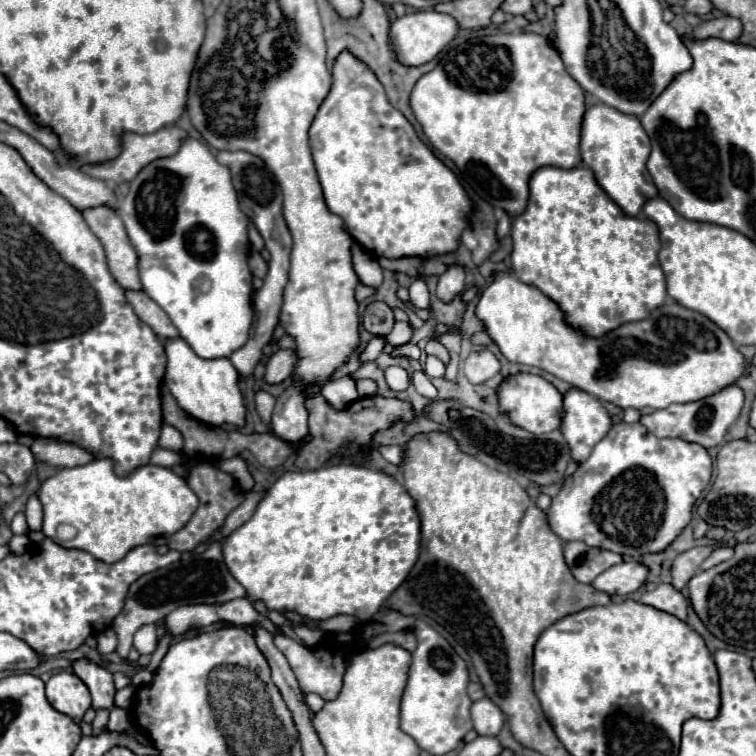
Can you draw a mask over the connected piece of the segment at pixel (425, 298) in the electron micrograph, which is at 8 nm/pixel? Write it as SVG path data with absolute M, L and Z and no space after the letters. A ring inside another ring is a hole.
M417 278L409 287L409 295L411 304L417 308L417 310L425 310L430 305L430 294L427 290L427 284Z

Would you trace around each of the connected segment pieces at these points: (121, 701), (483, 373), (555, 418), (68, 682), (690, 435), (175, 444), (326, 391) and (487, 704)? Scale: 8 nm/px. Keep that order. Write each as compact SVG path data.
M127 686L127 688L119 690L117 696L115 696L115 706L129 708L129 704L131 704L131 700L133 700L133 694L135 694L135 688L133 688L133 686Z
M489 350L473 352L463 364L463 372L469 378L469 382L473 382L473 384L485 382L487 378L497 374L499 370L501 370L501 364Z
M519 372L515 376L505 378L499 388L499 404L501 404L501 412L505 412L515 426L519 426L527 432L545 434L545 432L557 430L561 426L563 394L541 376Z
M65 670L49 678L47 700L55 710L71 716L75 722L81 722L83 714L91 706L91 694L83 680Z
M733 384L731 388L723 388L723 392L709 396L707 400L699 400L699 402L691 402L691 404L673 404L669 408L655 410L653 414L641 416L641 424L657 438L667 438L667 436L683 438L687 442L701 444L703 448L709 450L723 442L727 430L739 418L741 408L743 408L743 390L737 384Z
M165 424L159 436L159 446L161 448L169 448L169 450L181 450L183 448L183 436L177 428Z
M349 376L325 382L321 388L321 394L329 404L335 404L335 408L339 408L339 404L349 404L351 400L359 398L355 390L355 382Z
M481 698L481 700L473 702L471 718L473 718L473 728L481 736L497 736L505 724L503 712L489 698Z

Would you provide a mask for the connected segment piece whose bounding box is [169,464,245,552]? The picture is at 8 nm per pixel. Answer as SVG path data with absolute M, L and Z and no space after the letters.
M197 464L189 478L187 478L187 484L191 486L191 490L197 494L199 498L199 508L195 510L195 514L191 516L191 520L179 530L175 532L171 538L169 538L169 548L173 550L179 550L179 552L185 552L185 550L195 550L199 544L207 542L213 538L213 534L225 524L225 518L231 510L235 510L243 500L245 500L245 494L243 490L239 488L239 484L223 470L217 470L213 468L211 464Z

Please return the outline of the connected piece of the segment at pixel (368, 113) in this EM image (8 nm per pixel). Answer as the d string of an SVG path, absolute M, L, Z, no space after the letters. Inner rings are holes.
M343 50L335 58L331 74L333 74L333 86L331 86L327 98L323 100L323 104L319 106L319 110L317 110L315 118L313 118L313 124L309 128L309 146L311 146L311 152L313 152L313 160L317 160L317 174L319 174L321 186L323 186L323 194L327 194L327 200L325 202L327 202L329 210L335 212L337 216L341 216L343 222L345 222L347 232L355 238L355 242L359 242L365 250L369 250L375 256L385 256L385 258L419 256L419 258L427 258L427 256L441 256L441 254L455 252L457 250L457 244L459 244L459 238L461 238L461 232L465 228L469 228L467 218L469 218L471 208L473 208L473 202L467 198L467 194L465 194L463 186L459 184L457 176L419 140L419 136L415 134L415 128L411 126L411 122L399 110L395 110L389 104L383 84L377 80L375 72L367 64L363 64L349 50Z

